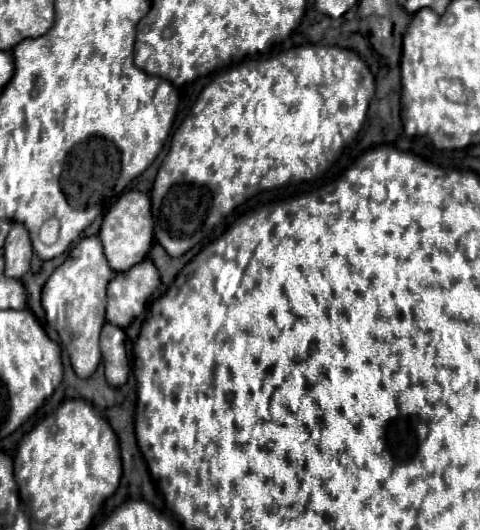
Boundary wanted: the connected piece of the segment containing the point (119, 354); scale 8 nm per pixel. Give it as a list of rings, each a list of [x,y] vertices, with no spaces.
[[[106,322],[100,336],[102,360],[106,366],[106,380],[110,386],[122,386],[130,374],[130,360],[124,344],[124,330]]]

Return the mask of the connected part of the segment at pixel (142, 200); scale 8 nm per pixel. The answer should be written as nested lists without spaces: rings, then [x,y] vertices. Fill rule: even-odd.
[[[138,190],[124,192],[104,216],[104,222],[98,234],[104,246],[106,260],[112,266],[112,270],[126,272],[148,256],[148,250],[152,246],[152,228],[154,224],[152,224],[152,212],[150,212],[150,196]]]

